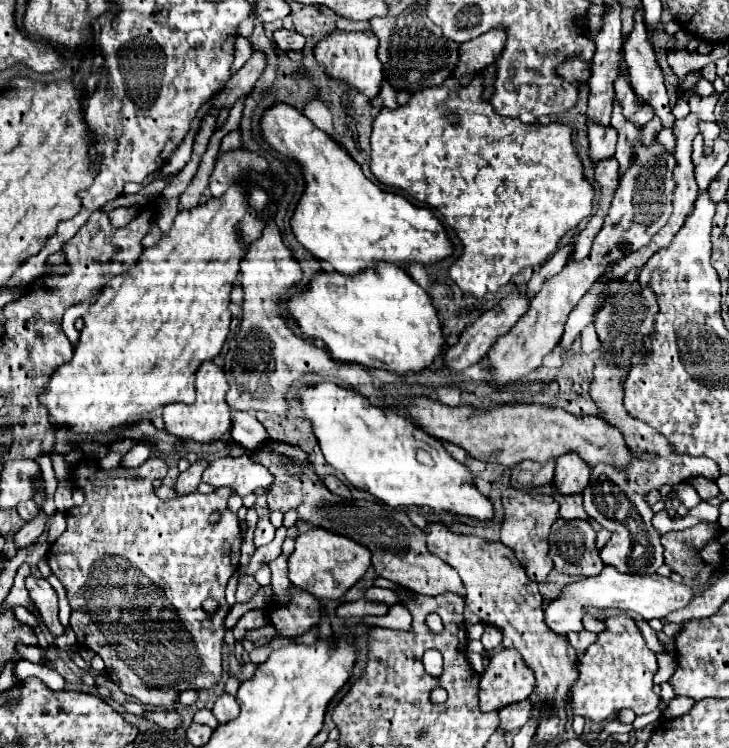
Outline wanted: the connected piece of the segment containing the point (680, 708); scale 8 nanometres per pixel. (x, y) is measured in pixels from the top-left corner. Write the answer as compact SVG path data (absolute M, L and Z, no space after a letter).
M676 696L670 704L668 704L668 710L666 710L666 720L672 720L672 718L678 718L678 716L684 716L690 712L694 700L692 698L682 698L682 696Z

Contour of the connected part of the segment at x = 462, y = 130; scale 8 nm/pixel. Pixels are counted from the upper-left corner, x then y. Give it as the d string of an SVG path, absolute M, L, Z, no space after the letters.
M476 76L468 86L460 86L456 92L450 90L446 84L439 86L426 86L424 90L418 90L412 94L410 100L404 106L398 106L396 110L390 108L382 108L380 114L374 118L372 122L372 164L370 170L376 176L378 182L392 186L396 184L400 190L408 192L412 198L420 198L424 204L436 208L440 214L444 214L444 220L456 230L458 238L464 244L464 254L452 264L452 268L448 270L450 278L460 286L460 290L470 292L474 296L484 296L486 292L496 292L498 288L506 286L510 282L510 278L514 274L518 274L524 268L530 266L540 266L548 260L550 254L556 252L560 238L576 228L584 218L592 216L592 206L594 206L594 186L586 180L584 176L584 168L582 162L578 158L578 152L572 144L572 128L560 122L550 122L550 124L522 124L520 120L510 120L504 118L500 114L494 112L494 108L490 106L488 100L482 98L484 92L484 84L482 78Z

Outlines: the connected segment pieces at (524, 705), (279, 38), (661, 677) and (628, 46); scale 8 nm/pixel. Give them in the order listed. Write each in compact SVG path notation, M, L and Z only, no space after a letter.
M528 698L524 702L518 702L516 706L506 706L502 712L498 712L500 714L500 728L504 728L506 732L520 730L532 716L534 706L530 706L530 704L532 702Z
M284 28L274 32L274 40L276 40L276 44L278 44L278 48L282 52L288 52L288 50L300 52L304 48L304 44L306 44L306 38L302 34L298 34L294 30L284 30Z
M668 652L658 654L658 671L654 675L654 684L662 684L662 682L666 682L674 670L676 670L676 658L670 656Z
M642 6L634 14L634 30L626 38L622 50L624 50L624 58L626 58L626 64L628 64L630 82L632 82L632 88L636 92L636 96L642 102L646 102L646 104L650 104L654 108L654 114L662 120L662 126L672 126L674 124L674 116L670 112L668 94L666 94L666 88L664 88L664 76L662 76L662 70L660 70L658 62L656 62L656 52L654 52L654 46L650 42L650 32L648 32L648 28L644 24Z

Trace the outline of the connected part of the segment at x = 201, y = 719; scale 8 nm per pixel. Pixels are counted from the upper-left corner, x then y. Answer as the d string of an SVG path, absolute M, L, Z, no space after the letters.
M207 708L199 709L195 713L193 721L199 724L207 725L212 729L215 729L218 726L218 722L212 711Z

